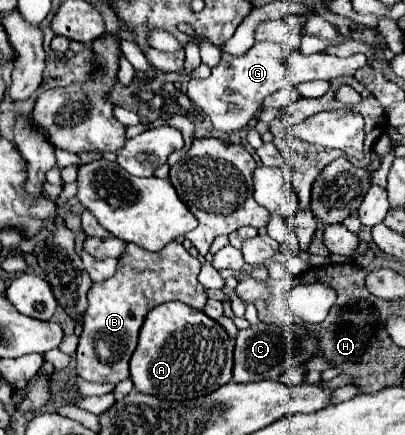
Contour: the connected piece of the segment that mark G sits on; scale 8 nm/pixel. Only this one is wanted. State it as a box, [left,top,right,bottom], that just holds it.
[189,41,367,131]

